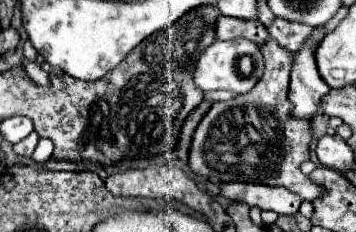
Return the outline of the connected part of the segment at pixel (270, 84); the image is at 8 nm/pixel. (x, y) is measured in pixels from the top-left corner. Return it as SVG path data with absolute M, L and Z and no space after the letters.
M273 39L265 41L261 47L265 59L265 73L259 83L247 93L239 95L233 101L213 103L209 113L203 117L193 135L193 145L189 153L189 165L193 173L203 177L217 177L219 181L245 181L245 183L261 183L261 185L283 185L293 193L299 193L305 201L315 201L323 195L323 187L311 183L307 175L301 173L299 165L309 159L309 145L313 139L313 127L309 121L295 119L291 115L293 107L287 99L289 93L289 71L293 63L293 53L285 47L279 47Z

